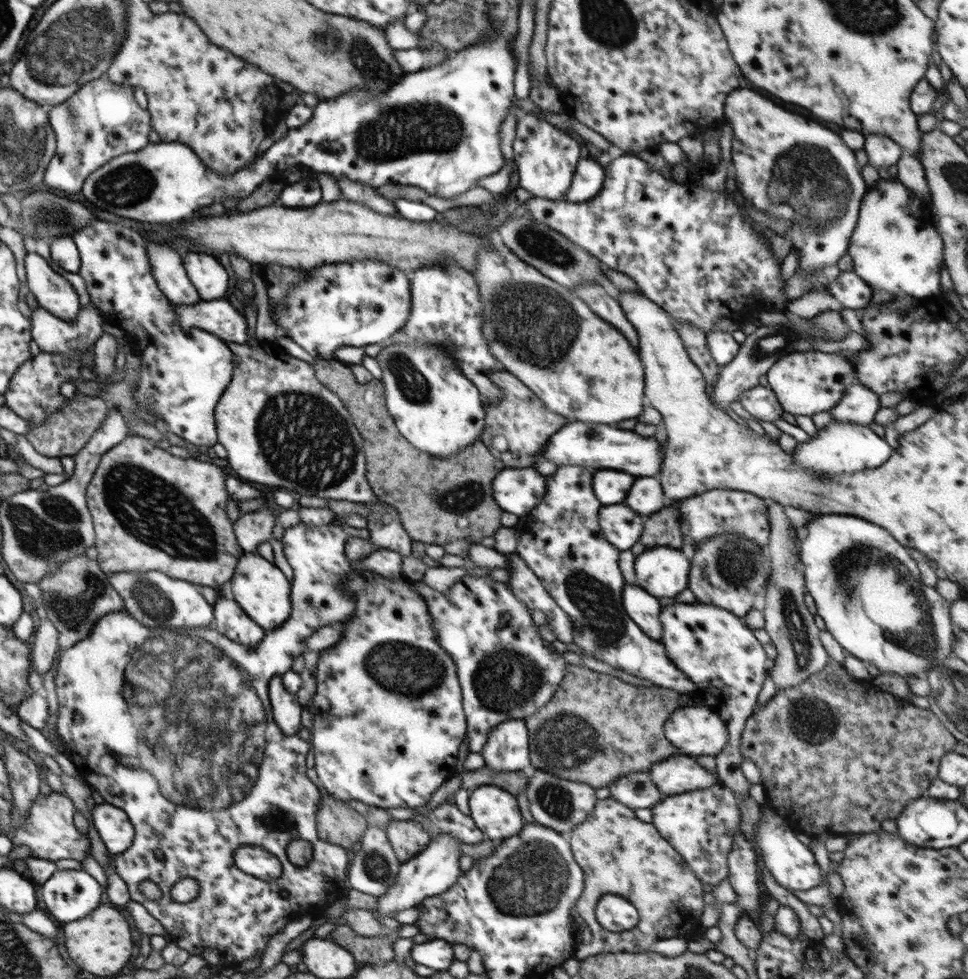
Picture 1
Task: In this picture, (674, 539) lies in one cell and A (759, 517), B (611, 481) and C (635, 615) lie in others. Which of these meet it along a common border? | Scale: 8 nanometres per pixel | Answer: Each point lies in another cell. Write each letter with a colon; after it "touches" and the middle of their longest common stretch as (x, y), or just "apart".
A: touches (679, 523)
B: apart
C: apart

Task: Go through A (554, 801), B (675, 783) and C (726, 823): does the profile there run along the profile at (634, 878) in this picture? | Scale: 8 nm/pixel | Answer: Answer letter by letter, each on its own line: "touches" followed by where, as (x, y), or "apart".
A: touches (584, 819)
B: apart
C: touches (677, 852)

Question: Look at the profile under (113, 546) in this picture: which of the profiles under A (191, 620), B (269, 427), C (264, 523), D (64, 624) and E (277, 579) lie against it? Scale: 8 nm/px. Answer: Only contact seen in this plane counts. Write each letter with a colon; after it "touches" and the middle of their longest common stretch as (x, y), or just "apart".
A: touches (157, 571)
B: touches (226, 467)
C: touches (237, 540)
D: touches (101, 568)
E: touches (234, 568)

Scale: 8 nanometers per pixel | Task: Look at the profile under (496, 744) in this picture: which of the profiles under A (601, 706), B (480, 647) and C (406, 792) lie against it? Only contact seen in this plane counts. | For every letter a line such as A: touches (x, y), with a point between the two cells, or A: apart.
A: touches (529, 741)
B: touches (495, 725)
C: apart

